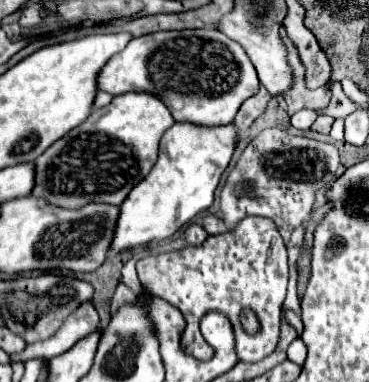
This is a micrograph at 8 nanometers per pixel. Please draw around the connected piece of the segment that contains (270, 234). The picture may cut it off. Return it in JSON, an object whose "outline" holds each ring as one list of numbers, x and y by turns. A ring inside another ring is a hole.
{"outline":[[248,217,242,219,234,231,224,235,210,235,204,245,184,247,180,251,160,253,144,257,136,263,140,283,162,297,170,305,178,307,186,319,186,331,182,335,182,349,200,359,212,359,214,351,200,333,200,319,204,313,216,309,222,311,234,325,236,351,240,361,262,361,278,345,282,321,282,303,288,282,287,249,272,219],[252,309,260,321,260,331,250,335,240,325,240,311]]}

